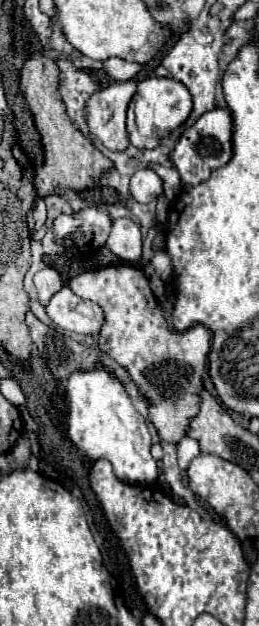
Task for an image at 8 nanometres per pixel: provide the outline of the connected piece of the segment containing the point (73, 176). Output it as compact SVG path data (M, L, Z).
M40 53L30 55L24 61L20 89L30 105L30 111L34 115L34 121L42 135L42 145L44 145L44 165L36 169L36 177L34 177L34 187L36 187L38 197L54 195L58 187L70 189L70 191L94 189L98 185L98 179L106 171L110 171L114 165L108 157L104 157L94 147L94 143L66 115L66 105L62 103L62 95L58 91L60 89L58 65Z

